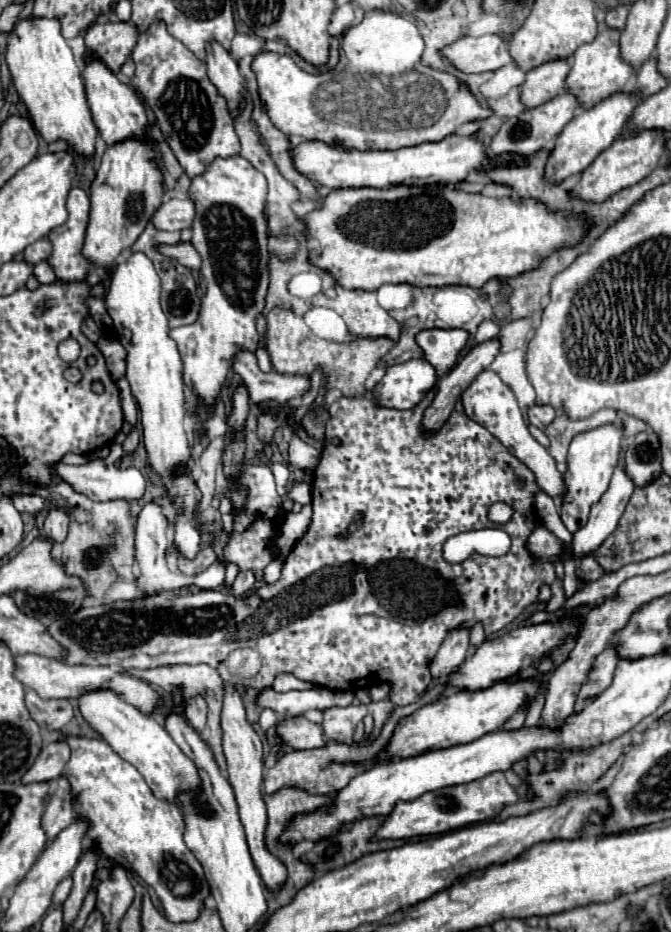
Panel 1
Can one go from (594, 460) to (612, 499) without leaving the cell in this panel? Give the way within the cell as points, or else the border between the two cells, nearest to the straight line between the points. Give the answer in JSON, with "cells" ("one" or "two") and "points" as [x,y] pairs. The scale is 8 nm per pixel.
{"cells":"two","points":[[573,534],[576,534],[588,523],[590,511],[600,501],[606,489],[608,489],[615,464],[618,464],[619,452],[624,449]]}

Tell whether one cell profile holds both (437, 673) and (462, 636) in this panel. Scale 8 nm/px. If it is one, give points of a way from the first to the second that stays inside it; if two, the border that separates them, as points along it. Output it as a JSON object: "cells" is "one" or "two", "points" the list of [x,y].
{"cells":"one","points":[[449,644]]}

